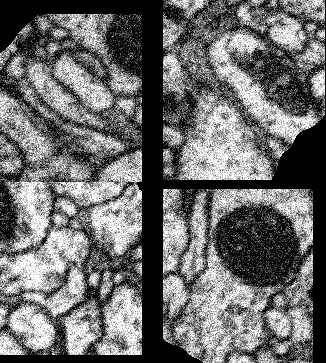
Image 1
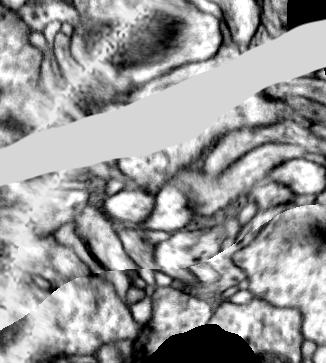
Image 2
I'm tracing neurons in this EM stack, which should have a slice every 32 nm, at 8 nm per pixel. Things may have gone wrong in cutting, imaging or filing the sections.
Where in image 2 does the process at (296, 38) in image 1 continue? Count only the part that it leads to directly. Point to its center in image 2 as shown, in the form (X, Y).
(60, 207)

